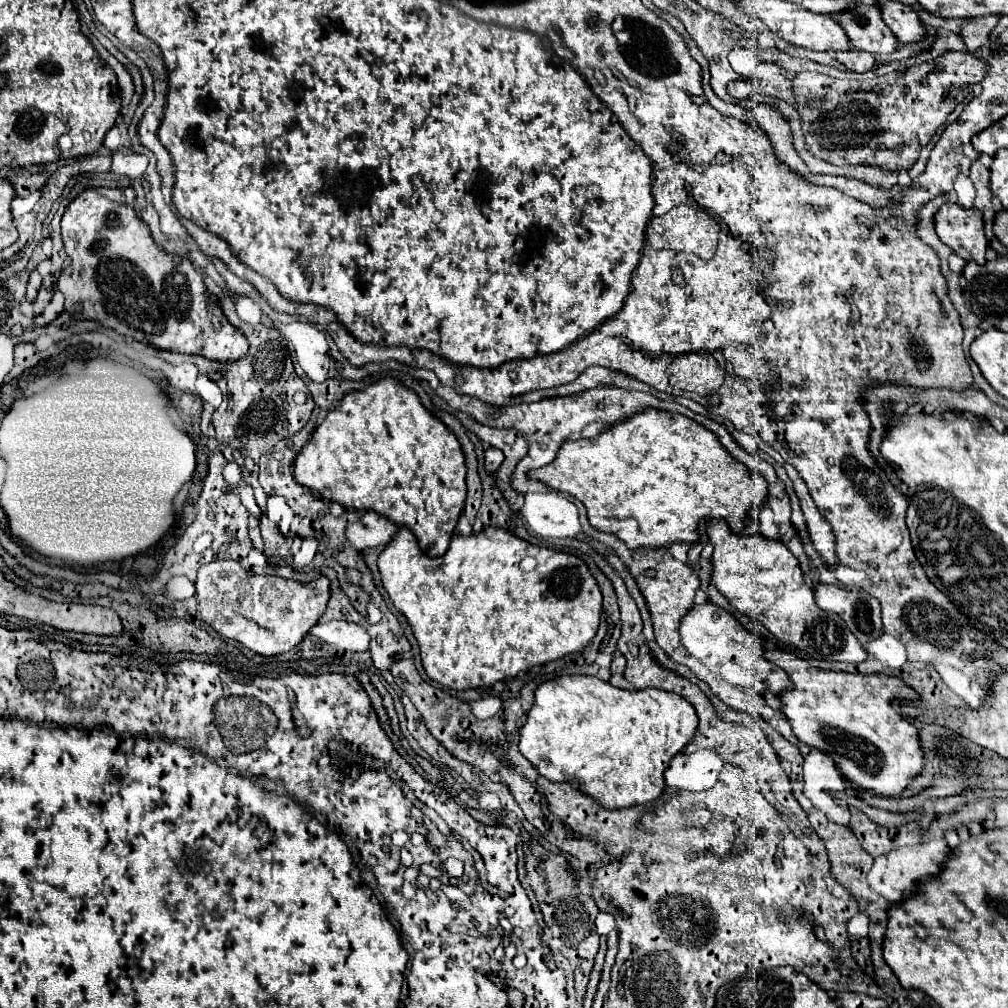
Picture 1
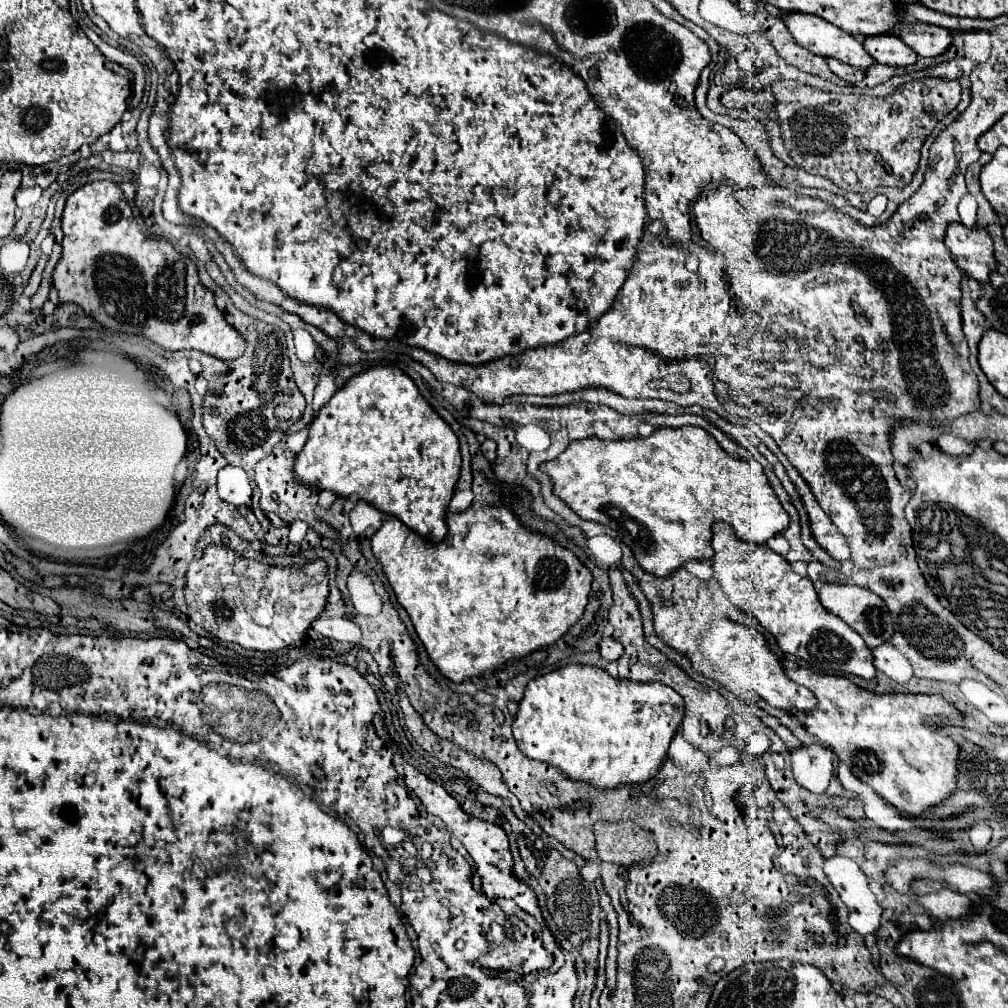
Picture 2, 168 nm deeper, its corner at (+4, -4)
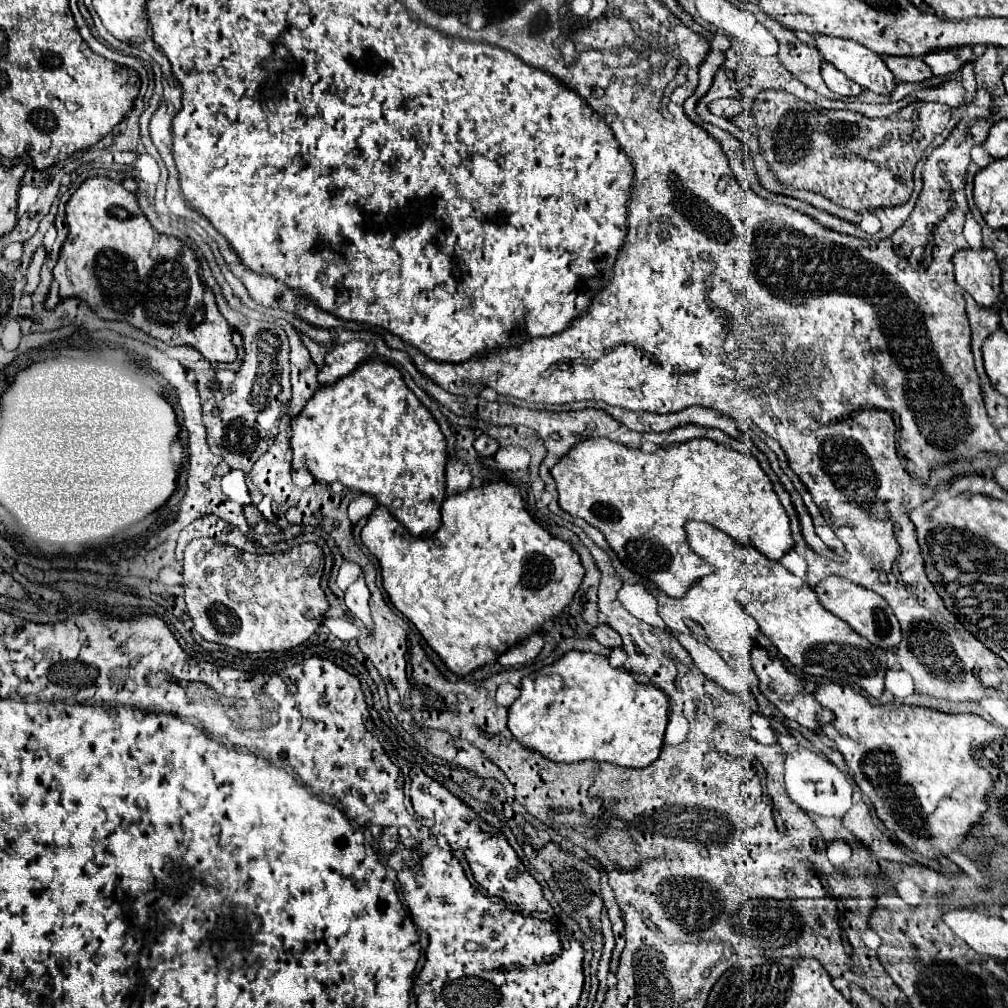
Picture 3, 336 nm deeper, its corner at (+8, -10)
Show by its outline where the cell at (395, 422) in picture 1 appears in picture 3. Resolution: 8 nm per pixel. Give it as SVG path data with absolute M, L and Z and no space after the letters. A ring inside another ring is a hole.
M369 359L365 361L363 365L359 365L355 371L351 371L349 375L337 379L335 383L331 385L319 385L319 389L315 391L315 395L307 401L307 405L301 409L301 413L297 417L291 419L291 451L293 451L293 469L301 469L301 467L307 467L313 477L319 481L319 483L333 483L333 481L339 481L343 483L345 487L353 487L355 491L361 491L361 493L369 493L373 495L379 505L385 505L389 509L389 513L399 521L403 523L415 537L431 537L439 527L441 527L441 503L443 499L447 497L445 493L445 465L447 465L447 443L445 443L445 437L437 425L437 421L433 419L433 415L419 403L419 399L411 393L411 389L405 385L399 369L395 369L393 365L385 363L385 361L379 361L379 359Z

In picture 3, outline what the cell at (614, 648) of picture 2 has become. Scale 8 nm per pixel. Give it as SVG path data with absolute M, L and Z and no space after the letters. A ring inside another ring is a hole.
M601 623L601 625L597 625L595 629L593 629L593 637L601 643L601 645L607 645L607 647L617 647L617 645L621 645L621 637L619 637L619 633L615 633L613 631L613 627L609 627L609 625L605 625L605 623Z

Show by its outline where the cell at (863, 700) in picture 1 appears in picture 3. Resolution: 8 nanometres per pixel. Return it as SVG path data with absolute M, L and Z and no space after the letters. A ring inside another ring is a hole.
M837 683L819 685L815 697L823 707L835 713L835 721L823 727L825 735L835 741L837 751L845 757L855 783L869 797L877 817L897 837L897 841L905 843L927 859L947 857L949 853L957 851L961 841L971 835L971 827L981 823L983 813L989 809L987 795L993 789L991 773L977 765L975 751L991 743L1003 743L1007 739L1005 731L971 713L947 715L927 707L871 705L861 693Z

